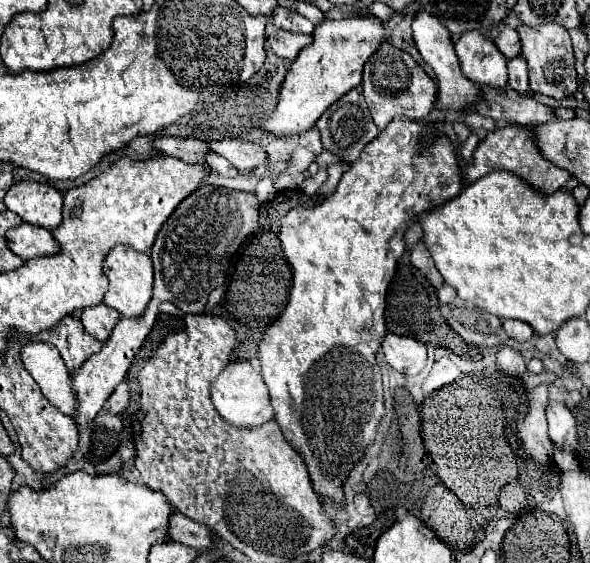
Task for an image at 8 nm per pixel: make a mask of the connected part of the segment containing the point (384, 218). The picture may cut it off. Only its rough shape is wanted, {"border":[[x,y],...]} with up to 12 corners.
{"border":[[396,117],[330,205],[266,201],[292,269],[260,343],[318,495],[384,415],[386,289],[464,187]]}

